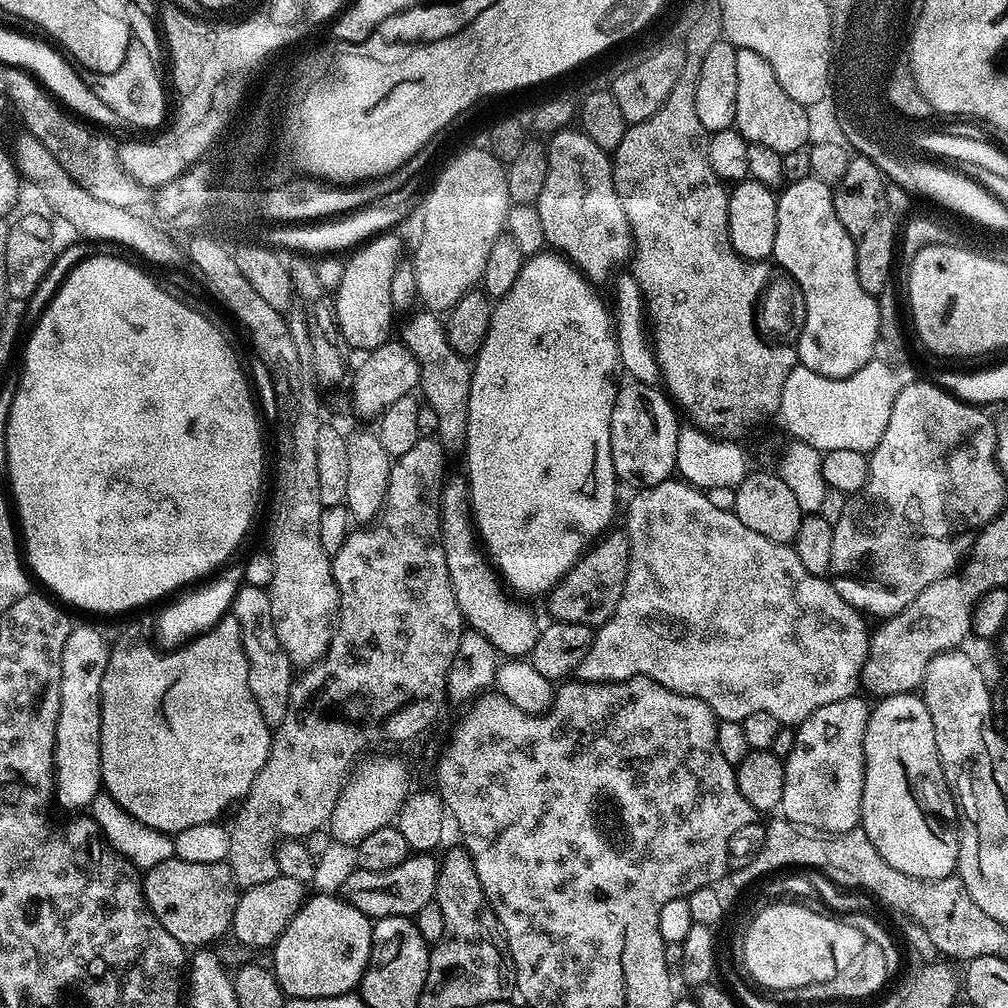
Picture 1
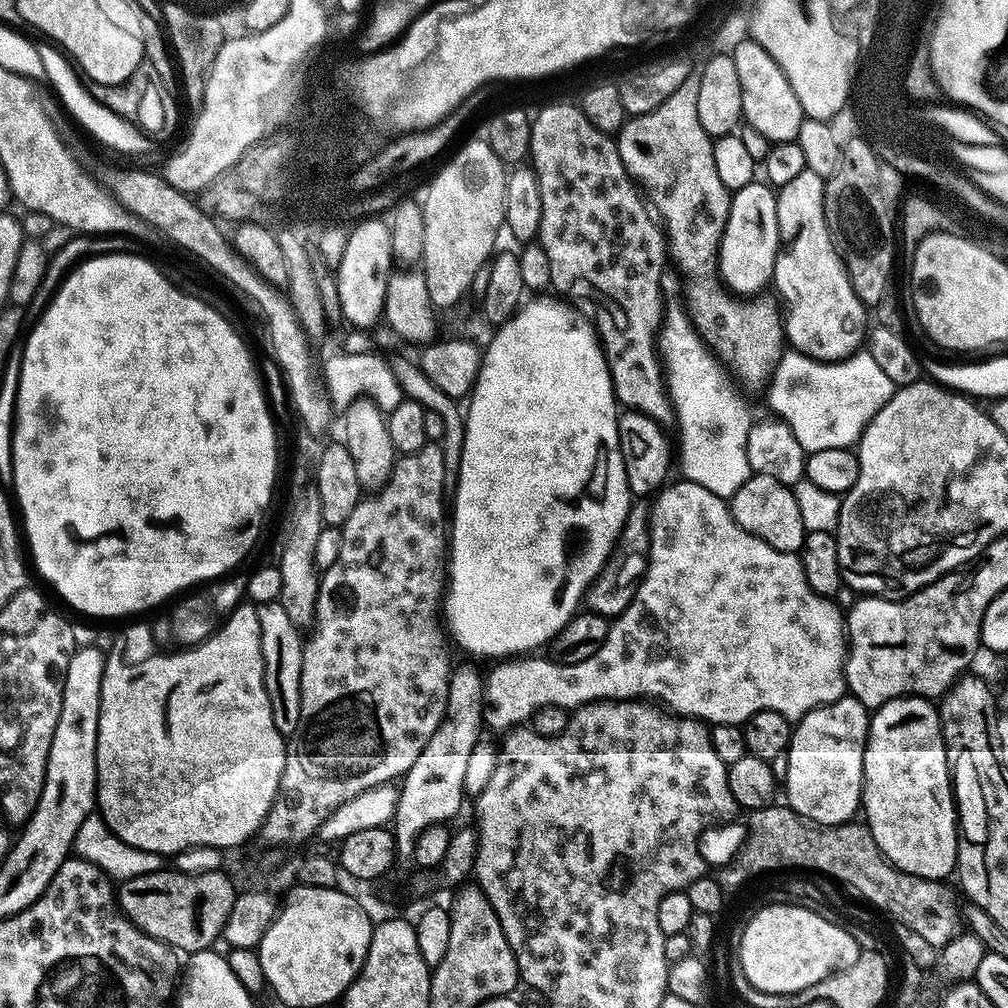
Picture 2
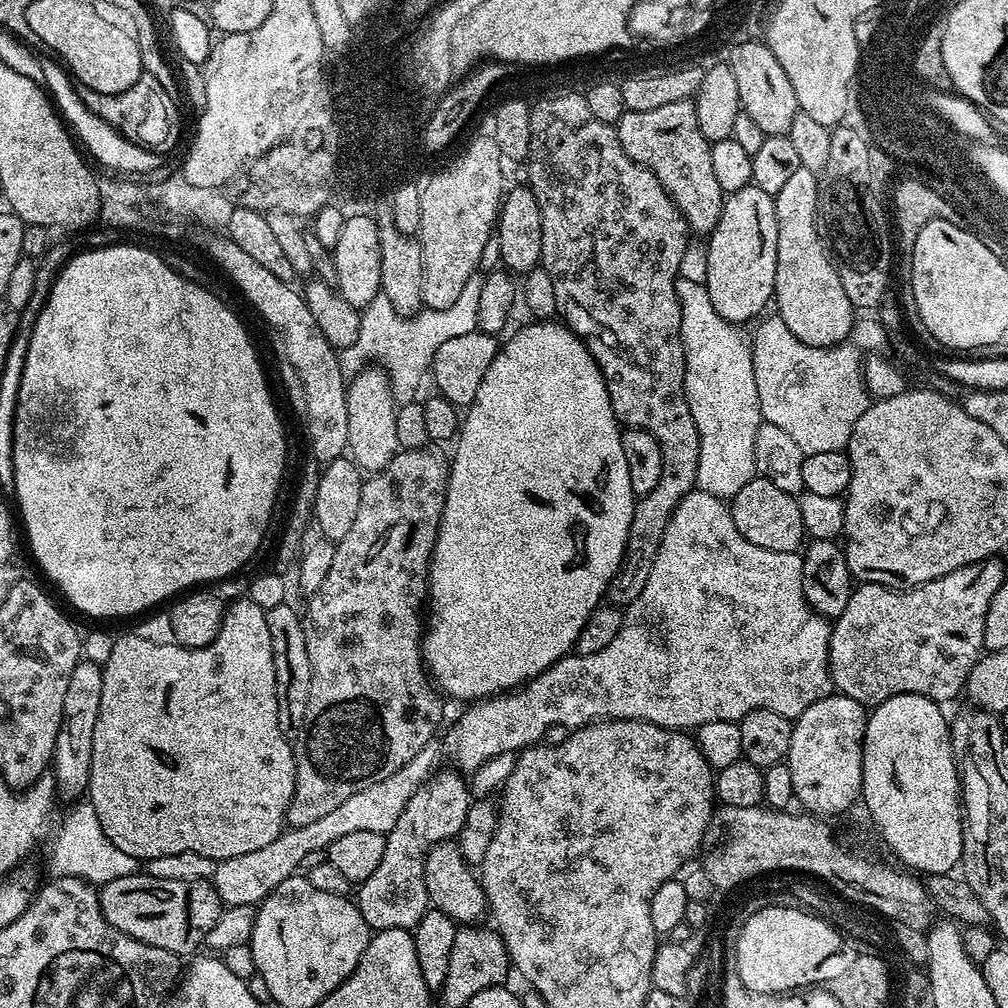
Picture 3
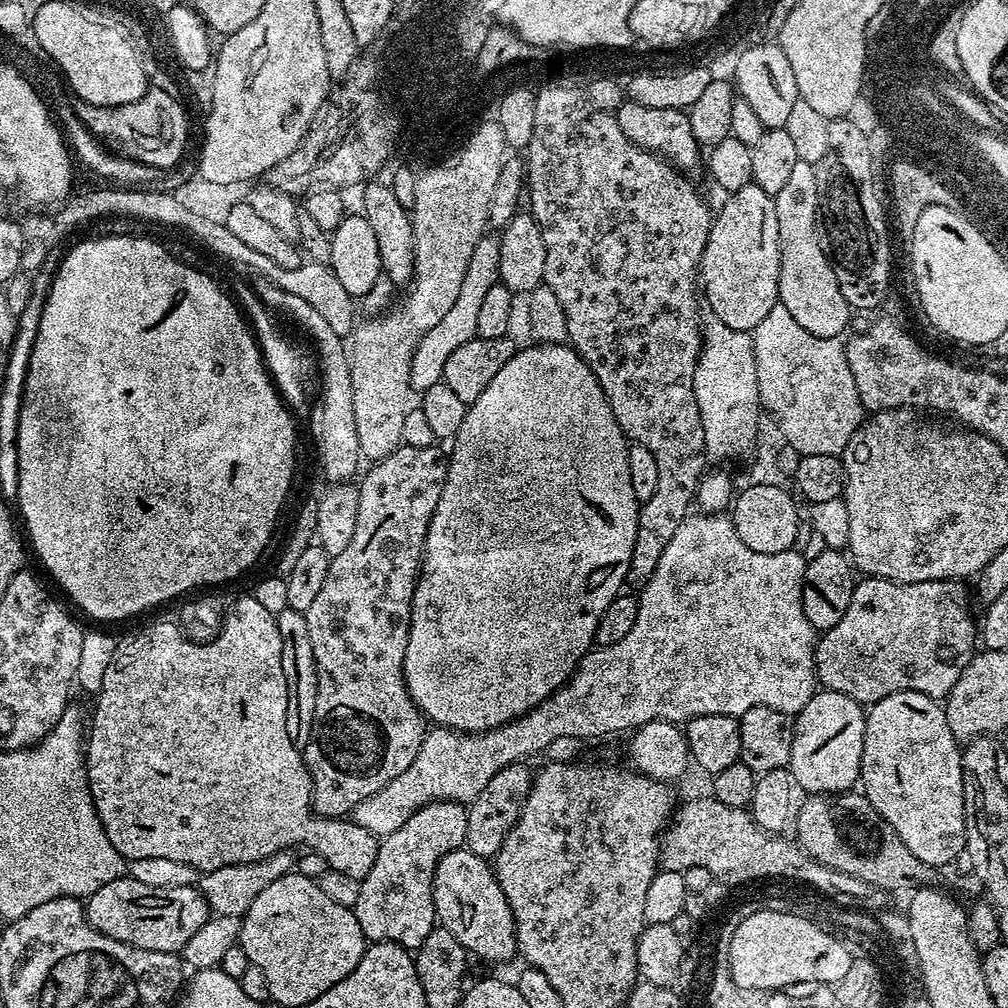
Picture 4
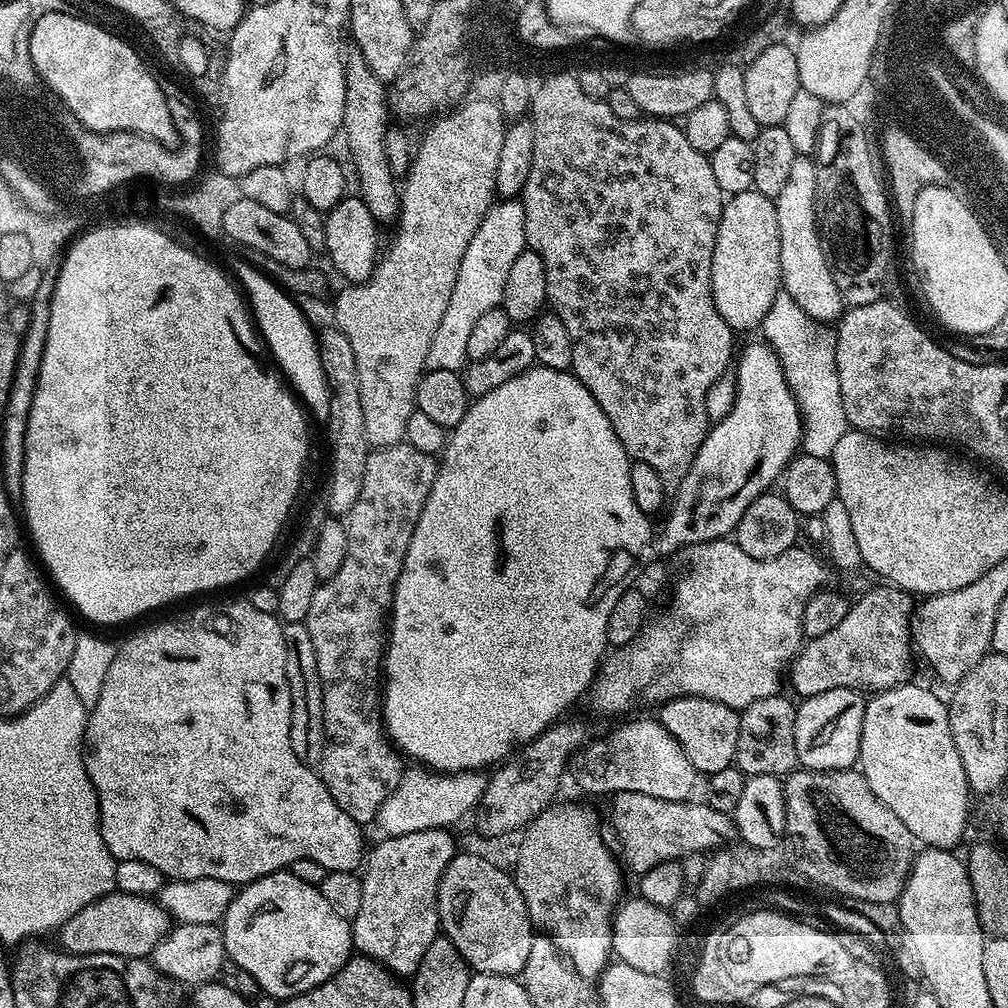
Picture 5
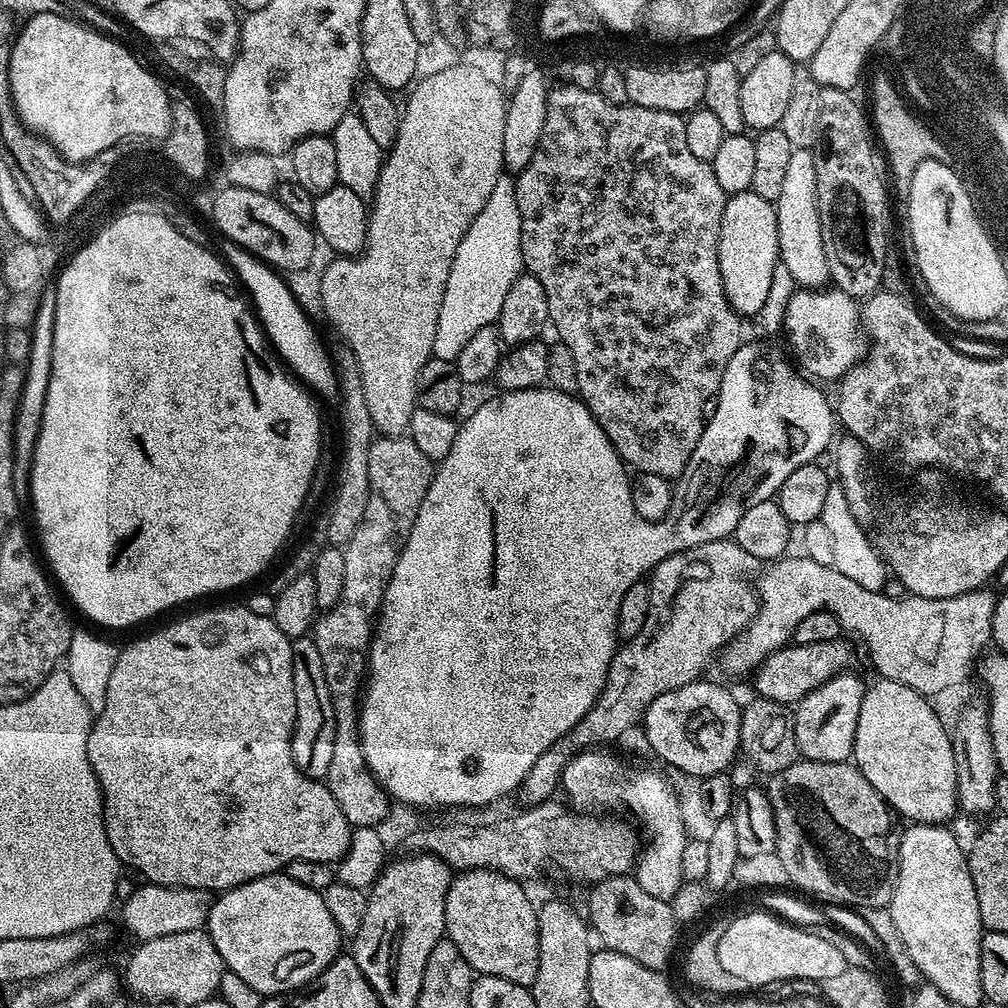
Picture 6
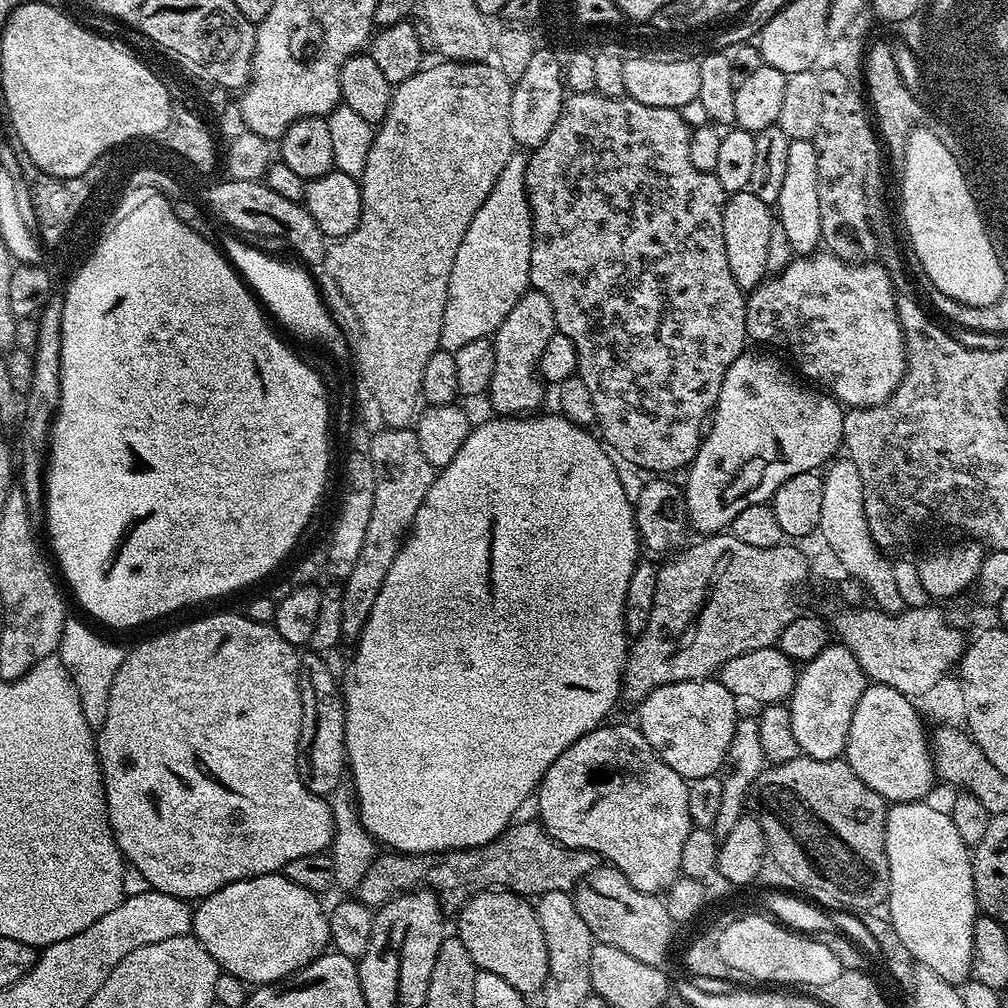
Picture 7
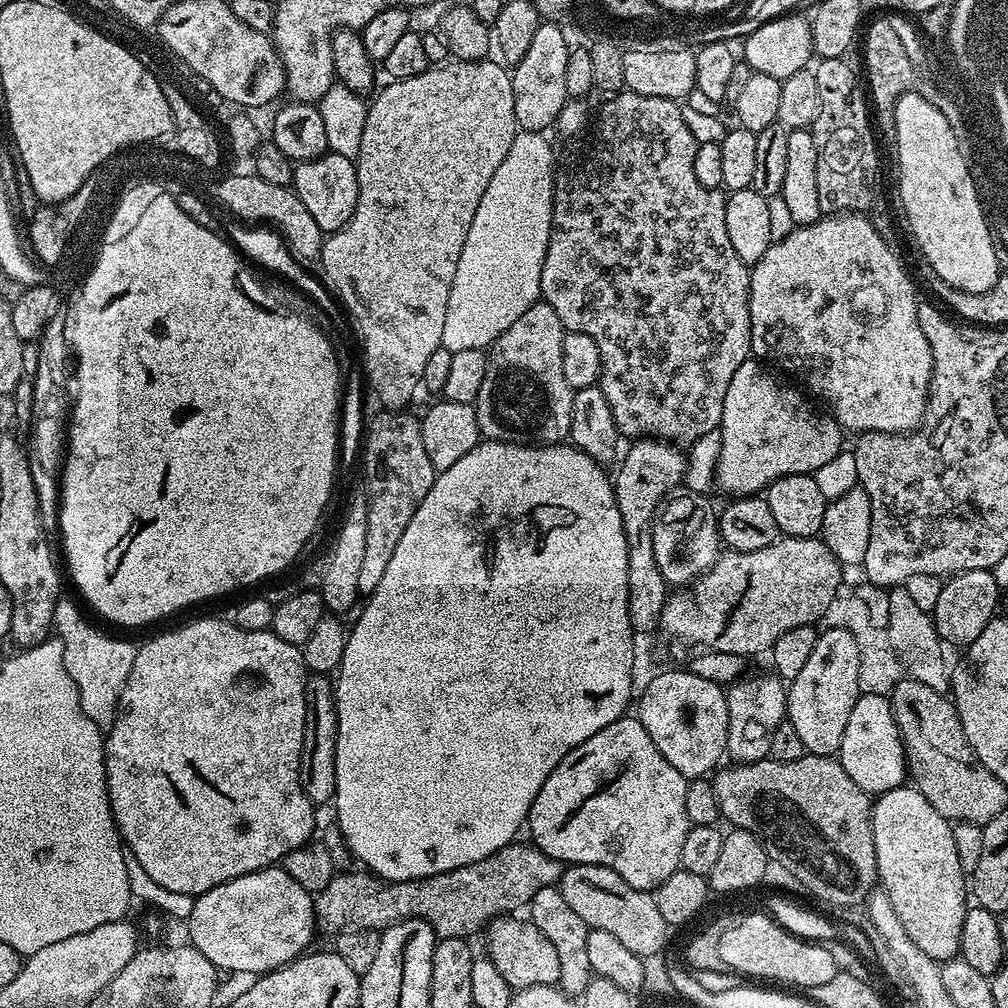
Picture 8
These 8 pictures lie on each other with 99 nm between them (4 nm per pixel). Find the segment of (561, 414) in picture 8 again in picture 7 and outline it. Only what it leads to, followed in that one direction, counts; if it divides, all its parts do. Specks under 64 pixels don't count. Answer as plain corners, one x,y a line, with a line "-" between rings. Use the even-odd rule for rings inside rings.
535,290
524,293
524,297
506,314
502,326
494,334
494,378
490,382
486,396
492,399
495,410
501,416
515,416
517,414
532,414
544,400
545,381
538,369
540,359
556,332
554,310
546,294

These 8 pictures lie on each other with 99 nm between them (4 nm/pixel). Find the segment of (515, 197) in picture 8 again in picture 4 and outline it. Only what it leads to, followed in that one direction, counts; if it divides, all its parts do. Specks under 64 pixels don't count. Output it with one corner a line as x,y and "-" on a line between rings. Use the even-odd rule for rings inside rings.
485,234
470,256
469,266
465,270
465,277
462,278
457,302
450,310
440,314
440,321
430,329
432,340
428,340
428,344
424,344
424,352
420,352
420,356
412,355
410,386
413,393
422,394
430,386
441,383
444,379
446,358
450,358
450,354
454,354
454,350
458,350
458,346
477,339
476,327
478,326
482,298
489,292
490,286
494,286
498,282
499,275
500,241
495,235

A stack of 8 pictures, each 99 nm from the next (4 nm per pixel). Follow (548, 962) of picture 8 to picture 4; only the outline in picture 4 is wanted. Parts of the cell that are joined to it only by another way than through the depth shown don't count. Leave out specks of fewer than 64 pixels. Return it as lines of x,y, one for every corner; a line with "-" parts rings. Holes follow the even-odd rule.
467,846
442,857
432,875
432,897
439,927
450,930
465,953
492,964
500,964
517,955
516,923
510,902
506,902
493,865
485,857
474,854

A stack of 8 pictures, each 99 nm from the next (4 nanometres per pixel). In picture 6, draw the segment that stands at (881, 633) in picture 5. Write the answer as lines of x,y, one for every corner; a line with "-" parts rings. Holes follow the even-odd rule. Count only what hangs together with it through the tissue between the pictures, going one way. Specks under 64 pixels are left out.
841,638
830,642
816,642
814,644
789,643
769,656
757,666
756,679
757,697
773,700
779,704
795,706
806,694
810,694
818,686
825,684
830,678
849,671
852,664
852,648
847,639

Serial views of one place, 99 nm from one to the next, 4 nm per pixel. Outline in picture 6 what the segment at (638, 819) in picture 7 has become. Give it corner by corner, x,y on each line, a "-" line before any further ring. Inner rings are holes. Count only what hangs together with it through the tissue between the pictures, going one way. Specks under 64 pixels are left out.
604,746
581,750
569,759
562,792
565,792
567,803
577,813
592,814
596,808
612,808
618,806
633,812
644,823
648,831
648,845
643,845
634,869
638,886
646,890
646,894
654,898
671,901
674,894
683,886
682,878
682,846
686,839
683,820
682,800
676,797
674,789
667,780
648,768
635,768
627,764

